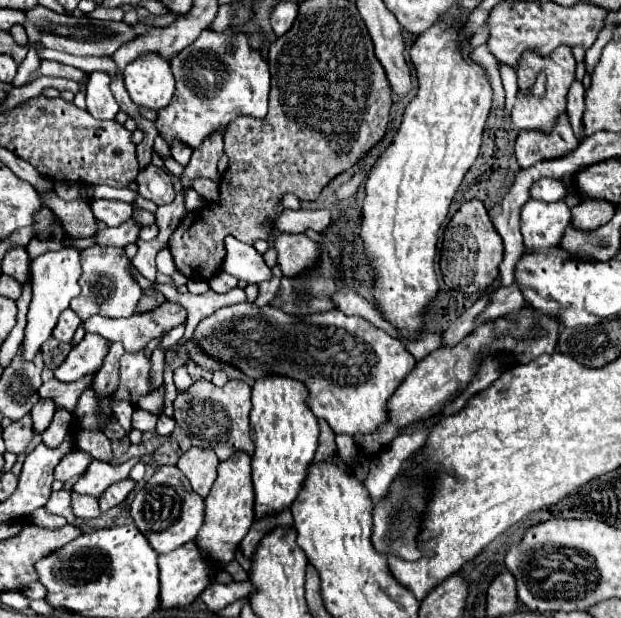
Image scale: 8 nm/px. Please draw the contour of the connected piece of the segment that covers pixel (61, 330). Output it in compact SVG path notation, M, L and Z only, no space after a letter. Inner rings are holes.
M65 309L59 317L59 323L55 325L53 329L53 337L63 341L63 343L71 343L73 335L75 335L75 329L81 325L81 319L71 311L71 309Z

